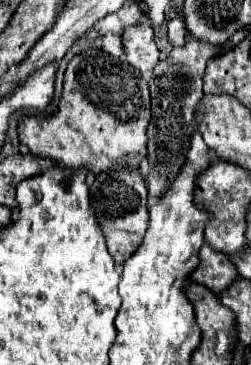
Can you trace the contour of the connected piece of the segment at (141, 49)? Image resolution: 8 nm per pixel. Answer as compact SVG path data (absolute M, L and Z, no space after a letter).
M148 24L132 26L132 30L124 34L124 48L126 60L142 74L152 72L154 66L160 62L160 50L154 44L154 32Z

